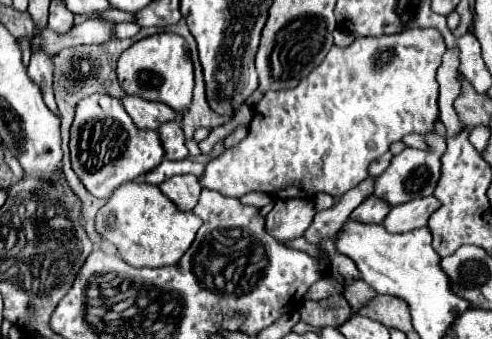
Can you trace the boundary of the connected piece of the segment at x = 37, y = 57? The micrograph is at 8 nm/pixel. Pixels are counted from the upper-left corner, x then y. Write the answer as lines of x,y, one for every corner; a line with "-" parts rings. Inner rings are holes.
37,49
31,55
27,71
29,71
29,77
35,83
39,83
47,107
57,113
57,105
55,105
55,97
53,97
53,57
45,55
45,51

